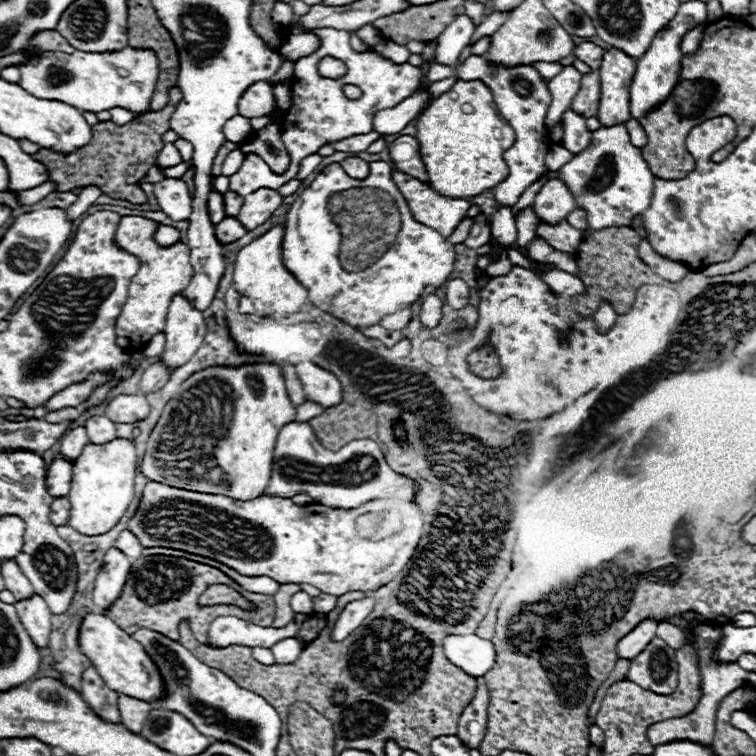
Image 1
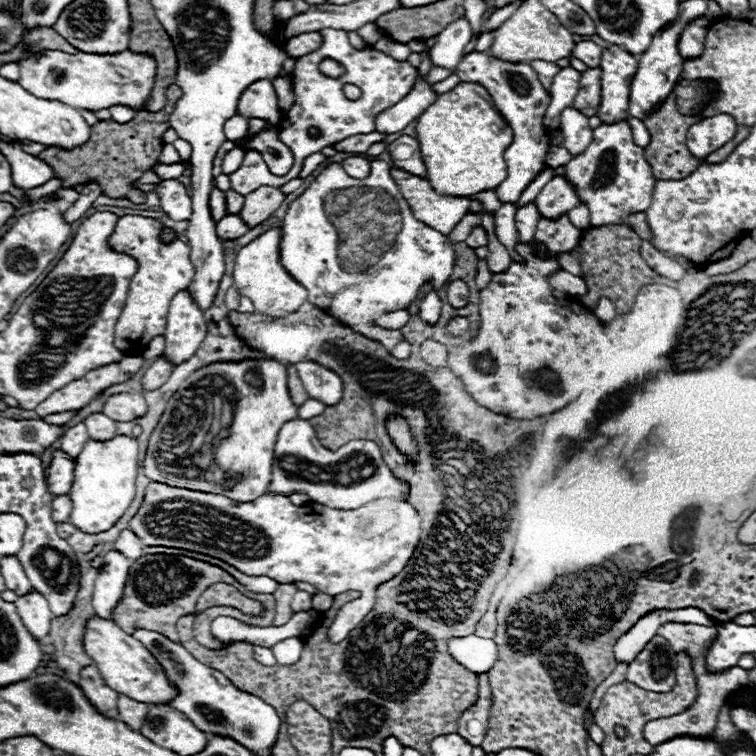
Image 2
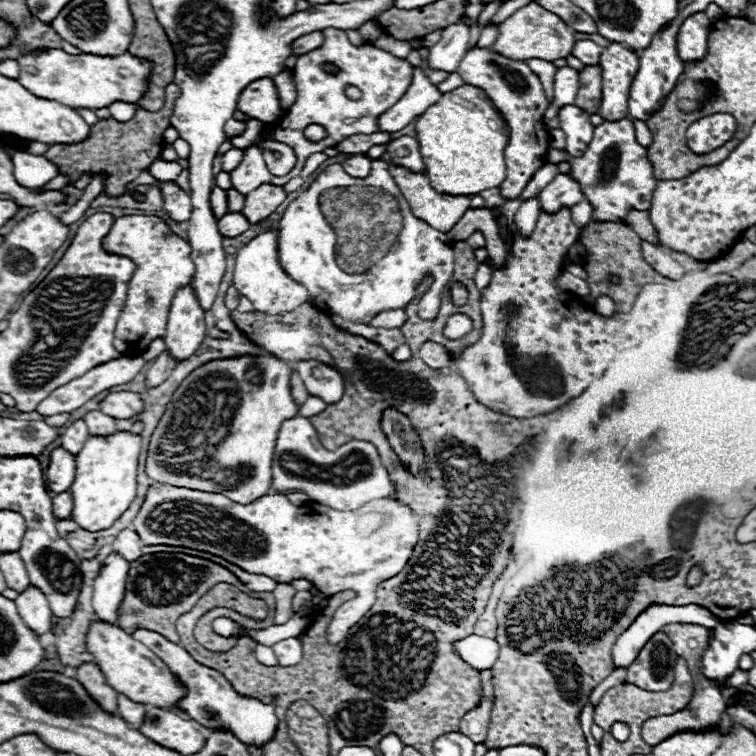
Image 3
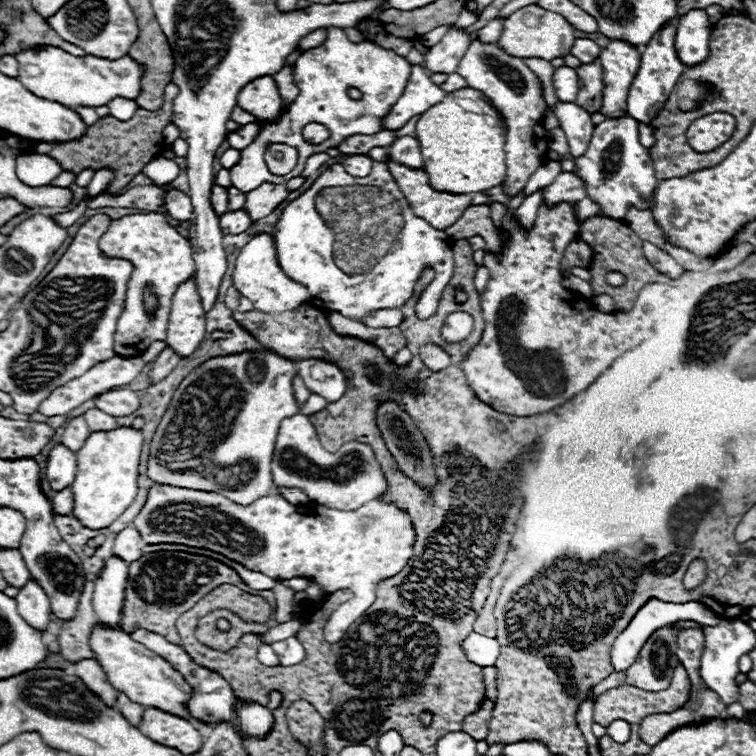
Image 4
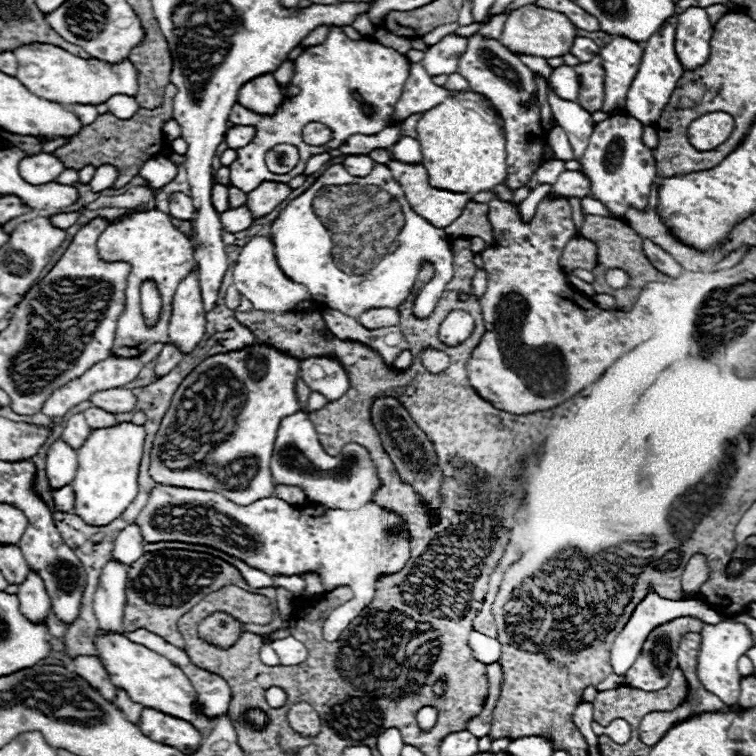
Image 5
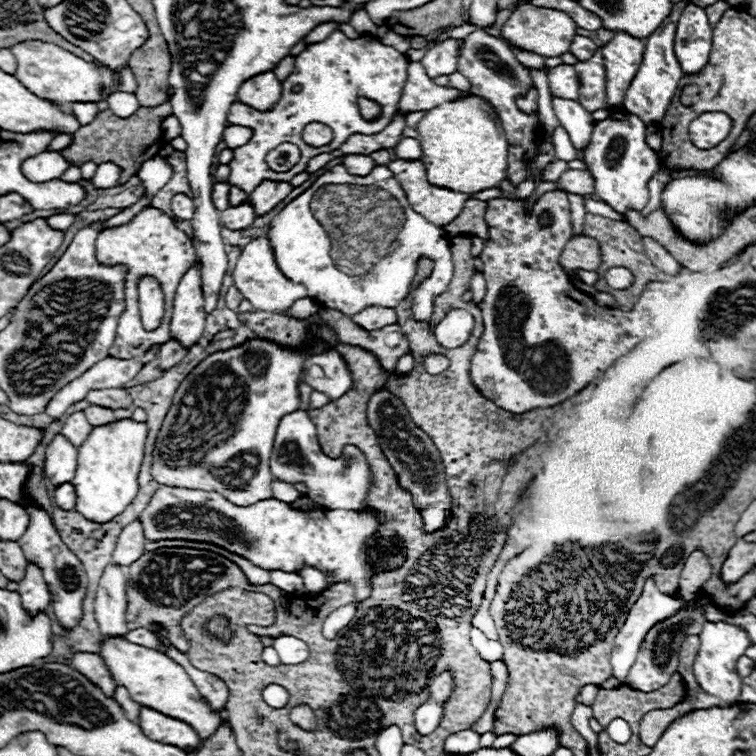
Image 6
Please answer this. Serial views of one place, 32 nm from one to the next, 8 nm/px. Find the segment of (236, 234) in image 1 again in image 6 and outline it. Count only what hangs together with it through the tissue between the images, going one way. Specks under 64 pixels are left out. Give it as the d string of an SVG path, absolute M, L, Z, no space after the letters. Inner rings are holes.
M244 202L240 206L230 206L222 212L222 224L226 228L236 228L236 230L248 228L248 224L252 224L254 218L256 218L254 208L248 202Z

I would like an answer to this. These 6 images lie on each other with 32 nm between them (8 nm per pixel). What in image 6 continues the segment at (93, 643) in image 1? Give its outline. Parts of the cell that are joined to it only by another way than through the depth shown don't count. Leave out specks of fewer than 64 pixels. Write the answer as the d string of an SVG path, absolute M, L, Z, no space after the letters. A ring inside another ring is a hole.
M126 638L104 640L100 654L106 666L110 668L114 682L124 684L132 700L136 700L140 706L156 708L156 712L164 712L166 716L176 716L176 720L184 720L186 724L192 724L200 740L208 740L220 728L222 724L220 712L214 712L210 708L210 704L202 698L202 694L198 692L190 676L184 672L184 668L172 658L138 644L130 644Z

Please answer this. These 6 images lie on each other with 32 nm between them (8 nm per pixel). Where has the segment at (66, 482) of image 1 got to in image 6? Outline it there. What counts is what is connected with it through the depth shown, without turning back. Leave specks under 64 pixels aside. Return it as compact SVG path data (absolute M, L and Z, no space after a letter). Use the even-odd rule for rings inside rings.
M56 434L54 440L46 446L44 472L58 486L70 482L76 472L76 454L78 448L66 440L66 436Z

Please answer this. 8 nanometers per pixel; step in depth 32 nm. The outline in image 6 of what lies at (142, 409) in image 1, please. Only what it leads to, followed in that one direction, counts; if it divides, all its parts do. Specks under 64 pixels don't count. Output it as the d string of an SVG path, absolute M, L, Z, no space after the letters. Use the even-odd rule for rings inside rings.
M106 388L106 390L90 390L84 398L90 404L100 404L106 408L122 408L130 406L132 398L126 394L124 388Z

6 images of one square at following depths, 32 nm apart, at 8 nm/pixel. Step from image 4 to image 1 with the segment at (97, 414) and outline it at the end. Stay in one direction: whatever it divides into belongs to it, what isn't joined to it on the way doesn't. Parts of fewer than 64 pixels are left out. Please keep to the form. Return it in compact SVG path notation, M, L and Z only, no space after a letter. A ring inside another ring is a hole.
M92 416L86 420L86 432L88 432L90 442L104 444L104 442L116 438L116 424L110 422L106 416Z

